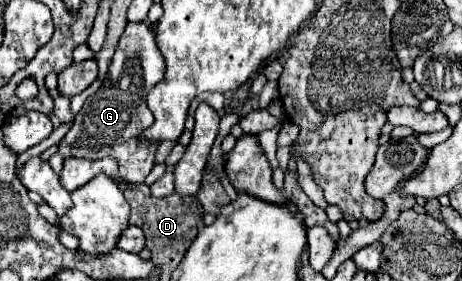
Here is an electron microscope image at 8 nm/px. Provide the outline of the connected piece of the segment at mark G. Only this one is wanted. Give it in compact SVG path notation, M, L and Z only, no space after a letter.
M148 22L128 24L122 32L114 52L110 70L102 88L90 94L74 120L70 132L60 140L58 154L62 158L118 158L120 174L126 182L142 184L154 166L154 152L158 144L140 142L140 134L154 122L146 106L146 94L164 78L164 58L156 46L154 32Z

